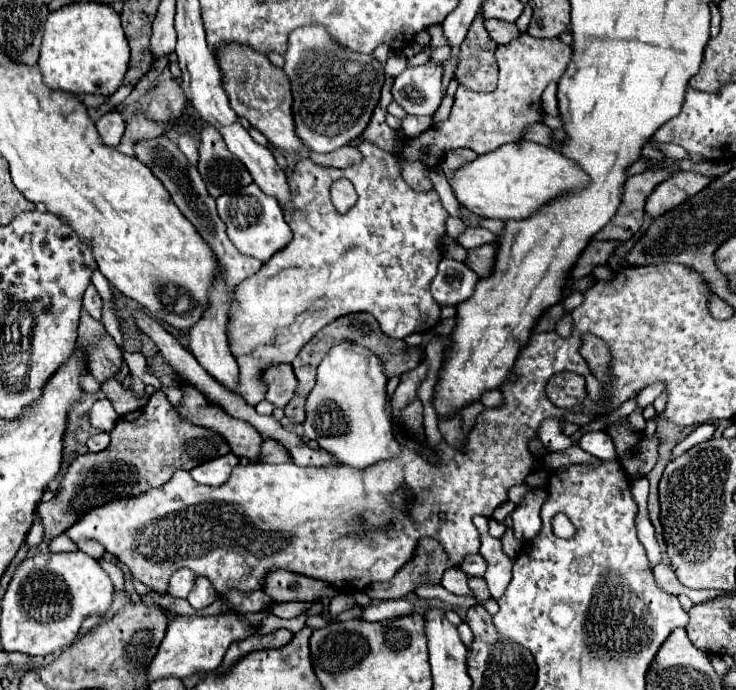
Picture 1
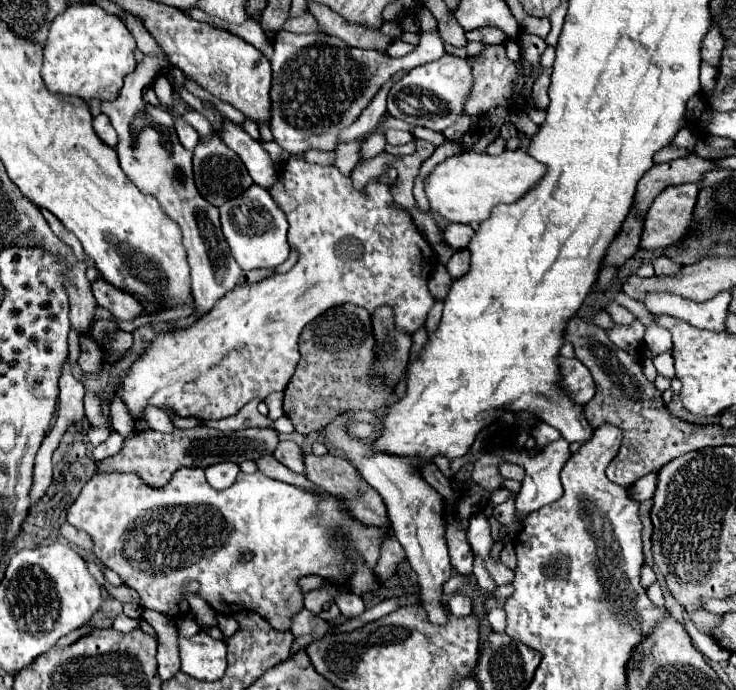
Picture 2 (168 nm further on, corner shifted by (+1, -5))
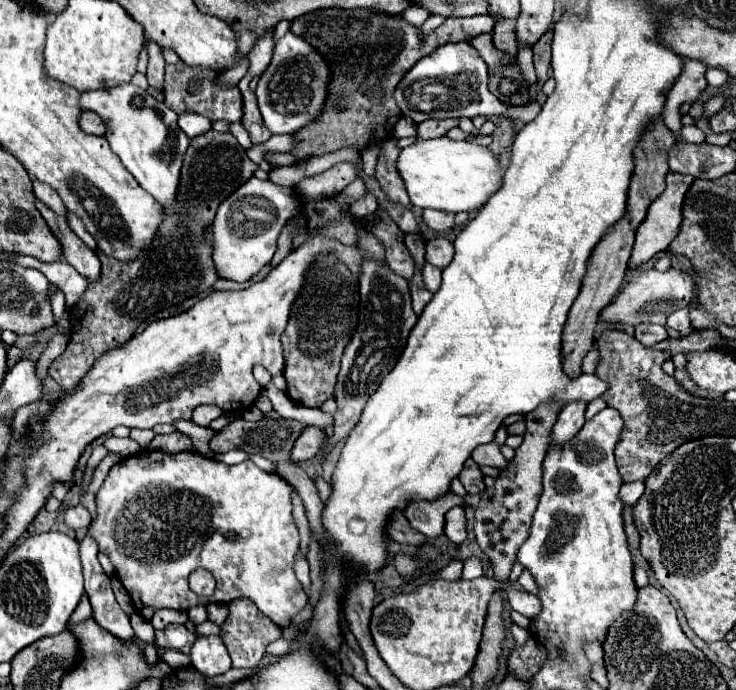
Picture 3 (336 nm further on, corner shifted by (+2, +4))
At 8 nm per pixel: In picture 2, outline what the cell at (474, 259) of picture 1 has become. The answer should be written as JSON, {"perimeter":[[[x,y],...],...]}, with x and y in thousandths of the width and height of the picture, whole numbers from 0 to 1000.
{"perimeter":[[[621,362],[613,371],[613,377],[605,383],[605,388],[607,388],[607,394],[613,397],[615,406],[624,403],[624,400],[629,400],[637,391],[637,365],[635,362]]]}

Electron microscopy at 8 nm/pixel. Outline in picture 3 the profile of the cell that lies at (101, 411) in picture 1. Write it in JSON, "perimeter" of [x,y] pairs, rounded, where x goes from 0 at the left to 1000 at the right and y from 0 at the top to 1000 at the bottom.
{"perimeter":[[[79,420],[76,428],[71,430],[69,433],[69,443],[71,443],[71,452],[73,457],[73,462],[76,468],[82,464],[82,461],[86,458],[88,449],[90,449],[90,442],[88,442],[88,430],[84,422]]]}

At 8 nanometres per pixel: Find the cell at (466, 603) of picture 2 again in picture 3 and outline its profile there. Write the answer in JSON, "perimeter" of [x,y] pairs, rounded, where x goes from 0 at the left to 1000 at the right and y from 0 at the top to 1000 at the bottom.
{"perimeter":[[[641,807],[641,810],[636,810],[636,813],[630,816],[628,839],[639,842],[639,839],[647,839],[647,836],[655,836],[655,816],[652,816],[647,807]]]}

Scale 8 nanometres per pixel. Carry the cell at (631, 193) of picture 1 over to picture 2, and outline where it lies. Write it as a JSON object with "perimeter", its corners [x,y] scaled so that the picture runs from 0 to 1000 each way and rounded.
{"perimeter":[[[936,223],[931,229],[920,229],[920,232],[912,232],[904,238],[890,238],[868,261],[865,284],[863,284],[865,304],[871,310],[876,310],[879,301],[885,299],[885,293],[890,290],[890,284],[901,272],[917,270],[917,267],[933,267],[933,264],[950,267],[955,261],[955,255],[971,243],[974,243],[971,232],[961,232],[961,229],[952,229],[947,223]]]}

